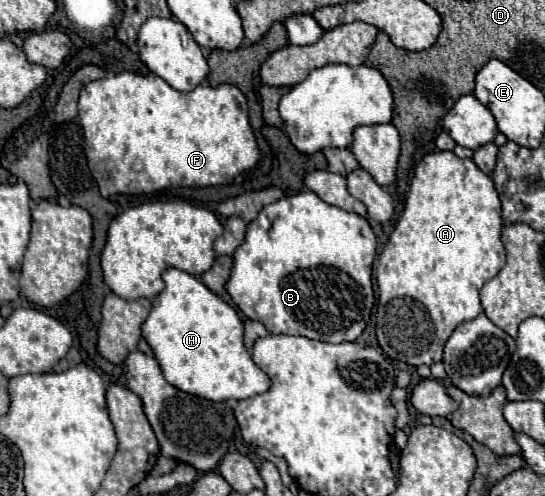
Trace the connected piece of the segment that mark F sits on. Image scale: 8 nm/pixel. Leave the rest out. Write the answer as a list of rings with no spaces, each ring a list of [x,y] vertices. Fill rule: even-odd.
[[[120,72],[116,76],[110,76],[110,78],[102,78],[102,80],[94,80],[90,84],[86,84],[80,92],[80,100],[78,100],[78,118],[80,118],[80,124],[84,128],[84,152],[86,152],[86,160],[88,160],[88,168],[94,176],[94,180],[98,182],[98,188],[100,188],[100,194],[104,198],[112,196],[112,194],[150,194],[150,192],[160,192],[160,190],[166,190],[166,188],[180,188],[180,186],[186,186],[186,188],[204,188],[204,186],[220,186],[220,184],[228,184],[234,180],[236,174],[244,172],[244,170],[250,170],[256,166],[256,162],[260,160],[260,148],[258,148],[258,142],[256,142],[256,136],[250,128],[250,122],[248,122],[248,106],[246,106],[246,98],[244,94],[232,86],[232,84],[220,84],[220,86],[198,86],[194,88],[192,92],[178,92],[174,90],[170,84],[166,84],[160,76],[154,76],[154,74],[148,74],[148,76],[142,76],[142,74],[134,74],[134,72]]]

